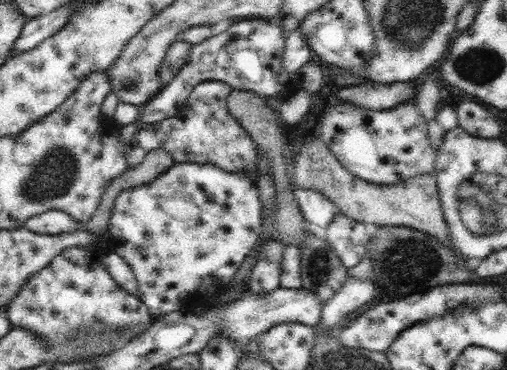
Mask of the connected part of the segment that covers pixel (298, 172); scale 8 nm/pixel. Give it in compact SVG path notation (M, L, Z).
M321 138L308 140L302 145L301 150L295 154L290 172L295 188L305 189L308 192L320 192L333 201L333 204L337 204L345 216L371 227L403 225L426 232L453 250L455 256L460 257L461 262L466 262L467 258L461 254L461 251L457 251L457 247L451 241L449 225L444 217L434 172L394 186L372 184L349 172L325 146Z

